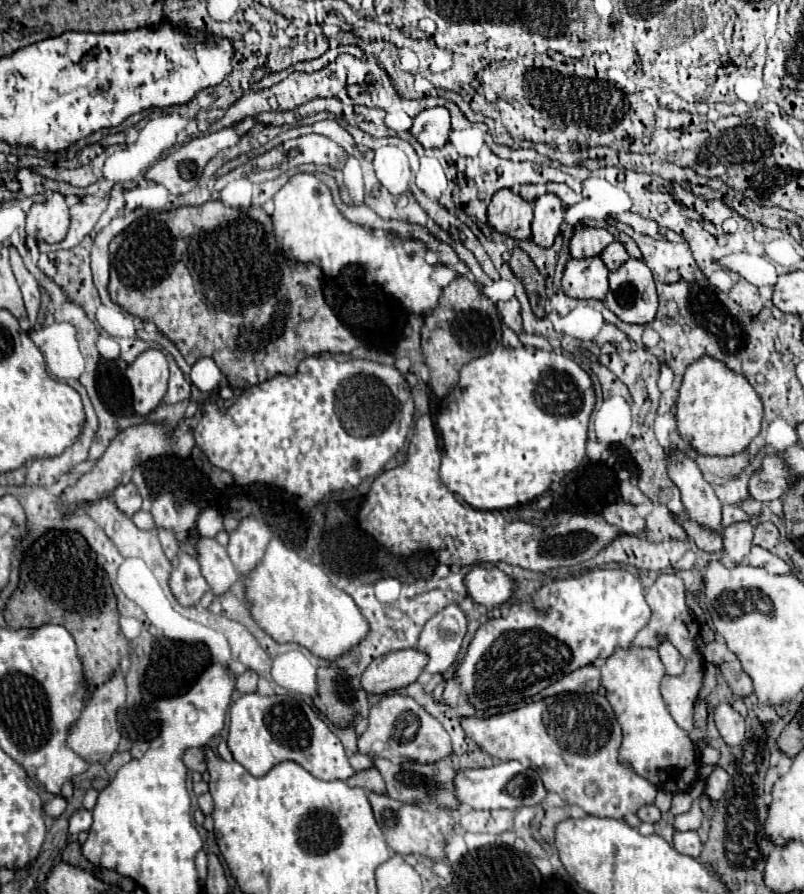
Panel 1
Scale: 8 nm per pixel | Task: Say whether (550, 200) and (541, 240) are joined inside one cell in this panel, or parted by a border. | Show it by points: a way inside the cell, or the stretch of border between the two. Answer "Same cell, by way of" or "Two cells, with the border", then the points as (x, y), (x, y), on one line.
Same cell, by way of (538, 236)

